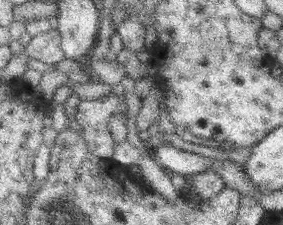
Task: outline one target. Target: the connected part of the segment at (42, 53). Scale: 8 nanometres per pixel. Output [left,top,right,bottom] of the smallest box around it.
[25,29,66,66]

